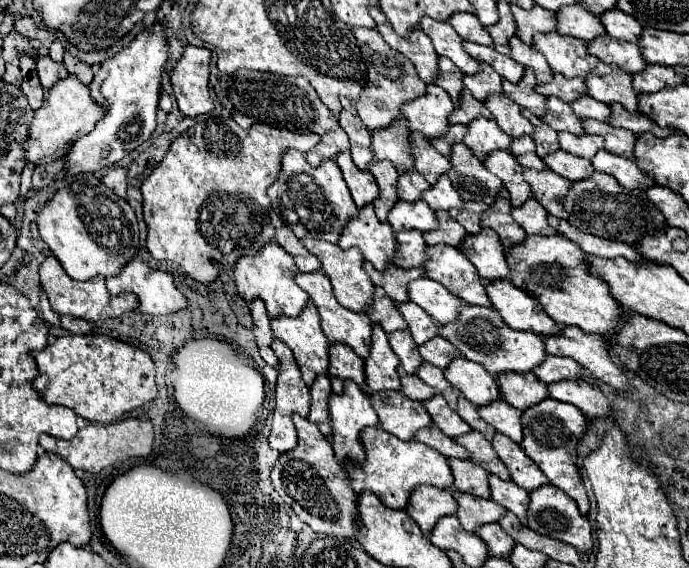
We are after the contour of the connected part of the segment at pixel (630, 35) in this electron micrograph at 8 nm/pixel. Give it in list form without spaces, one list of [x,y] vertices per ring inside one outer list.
[[[619,9],[609,11],[607,15],[601,15],[601,23],[605,25],[607,33],[609,33],[613,39],[619,39],[619,41],[637,43],[639,37],[641,37],[641,33],[643,33],[641,23],[639,23],[635,17],[627,15],[627,13],[619,11]]]

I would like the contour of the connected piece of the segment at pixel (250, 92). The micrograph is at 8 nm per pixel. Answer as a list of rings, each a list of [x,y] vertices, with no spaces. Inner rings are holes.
[[[237,71],[233,77],[219,75],[217,97],[223,107],[229,109],[239,127],[249,129],[255,121],[271,127],[289,127],[289,129],[309,129],[321,137],[319,147],[307,153],[307,161],[313,167],[319,167],[325,159],[333,159],[339,153],[349,151],[347,133],[341,129],[337,117],[323,105],[317,91],[305,77],[281,77],[261,71]]]

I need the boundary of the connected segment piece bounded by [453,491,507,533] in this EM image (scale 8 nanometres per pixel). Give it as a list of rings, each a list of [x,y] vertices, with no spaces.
[[[455,491],[453,497],[455,497],[457,505],[459,505],[457,519],[461,521],[461,525],[469,533],[473,533],[481,525],[499,521],[507,513],[507,509],[499,507],[499,503],[495,503],[491,499],[481,499],[481,497],[463,493],[463,491]]]

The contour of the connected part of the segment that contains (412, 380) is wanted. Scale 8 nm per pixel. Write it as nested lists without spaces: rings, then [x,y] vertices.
[[[401,365],[397,369],[397,373],[401,377],[401,387],[403,387],[403,393],[407,397],[411,397],[415,401],[427,401],[427,399],[437,395],[437,391],[433,387],[427,387],[427,383],[423,383],[417,375],[407,375]]]

